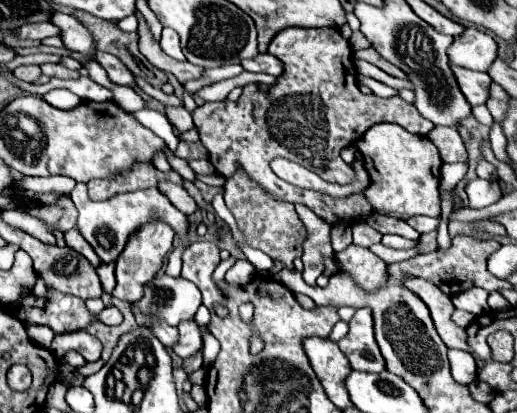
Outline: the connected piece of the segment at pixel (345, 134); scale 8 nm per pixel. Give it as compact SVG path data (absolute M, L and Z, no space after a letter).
M336 27L284 29L272 39L268 53L280 57L286 67L284 75L278 77L278 83L272 85L268 93L260 93L256 85L246 85L236 103L216 101L194 109L194 125L200 133L202 145L210 153L210 163L224 177L232 177L239 167L244 169L244 173L254 177L254 181L264 187L268 195L276 197L278 201L306 205L330 225L350 227L354 217L366 221L374 211L364 193L328 199L316 191L306 191L282 181L272 171L270 161L284 157L318 173L324 181L346 185L352 181L352 177L356 177L356 171L344 163L340 151L342 147L348 147L360 139L368 127L390 121L402 125L410 133L426 136L434 127L432 121L422 117L412 103L406 103L398 95L384 99L378 95L360 93L350 43Z

